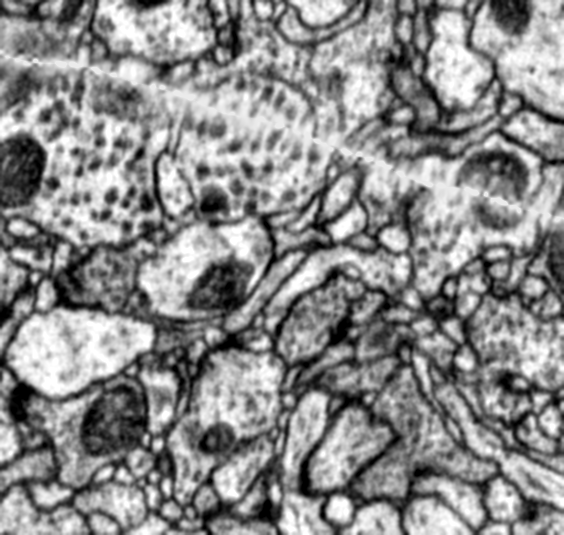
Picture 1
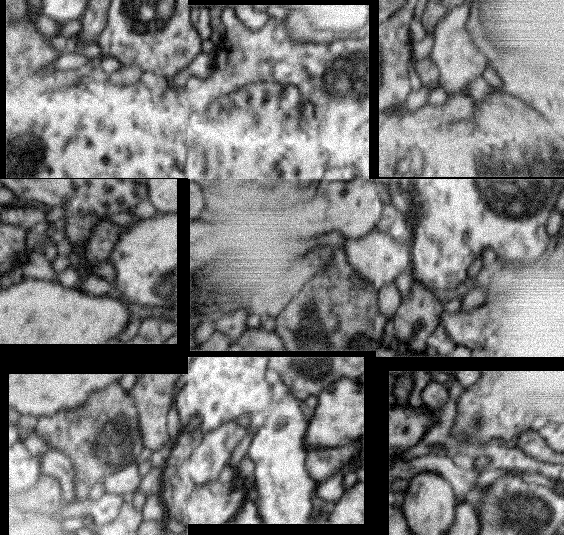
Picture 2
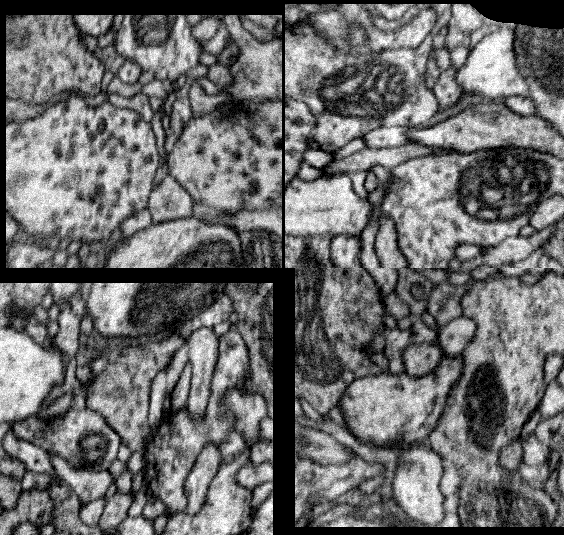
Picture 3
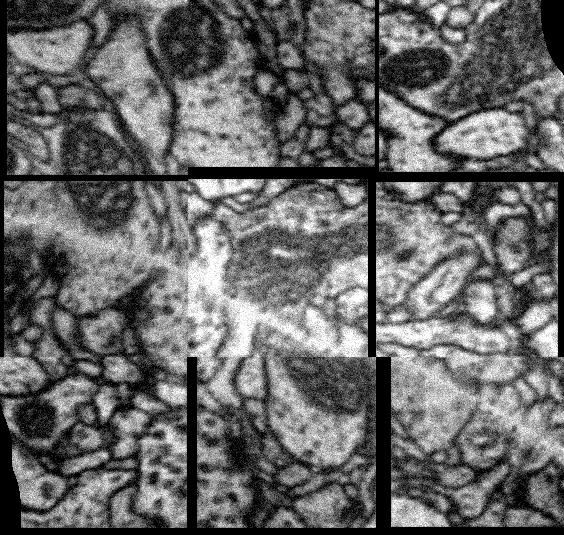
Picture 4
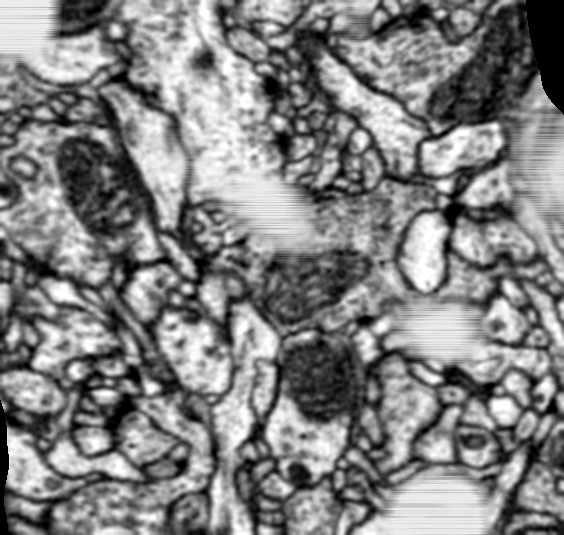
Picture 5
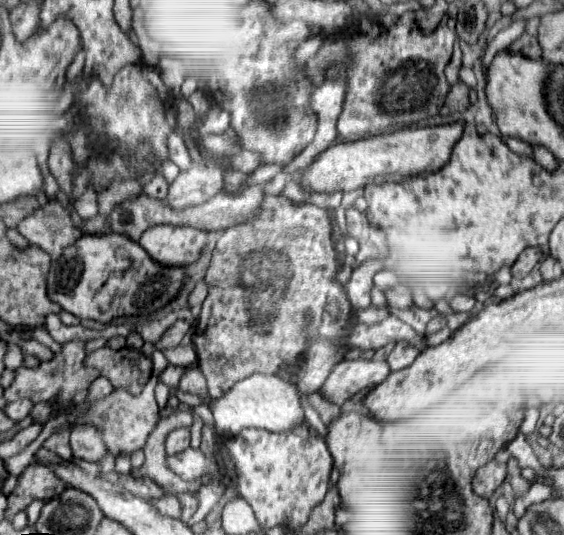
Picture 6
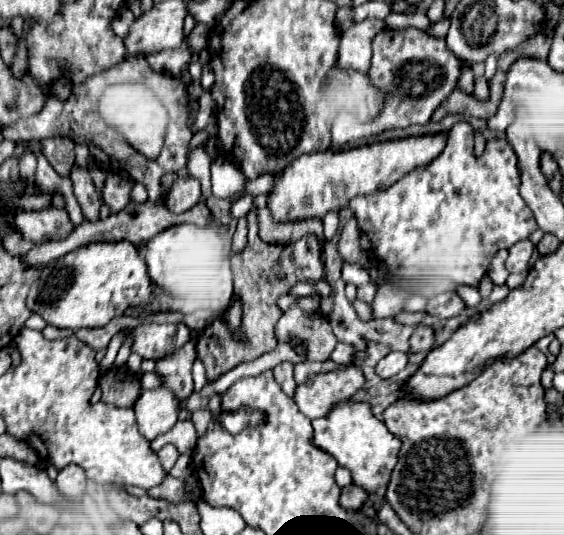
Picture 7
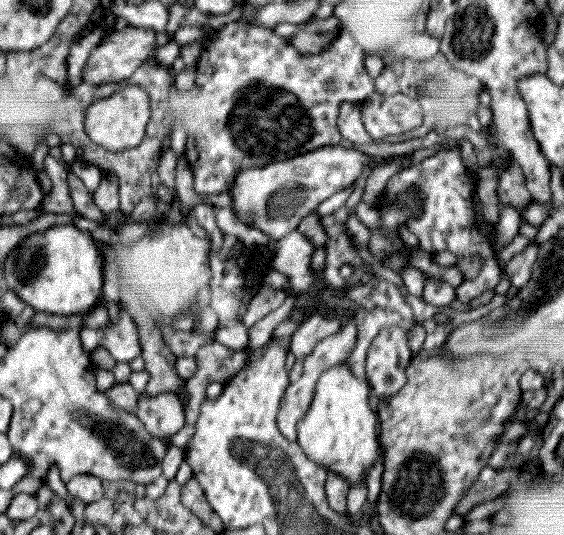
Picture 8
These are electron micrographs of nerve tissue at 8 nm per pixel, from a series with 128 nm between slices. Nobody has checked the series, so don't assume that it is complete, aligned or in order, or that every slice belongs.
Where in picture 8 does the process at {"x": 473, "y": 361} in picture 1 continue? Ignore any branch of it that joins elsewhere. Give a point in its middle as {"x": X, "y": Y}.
{"x": 388, "y": 356}

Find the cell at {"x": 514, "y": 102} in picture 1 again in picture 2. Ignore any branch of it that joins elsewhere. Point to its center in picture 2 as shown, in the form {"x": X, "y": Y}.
{"x": 480, "y": 90}

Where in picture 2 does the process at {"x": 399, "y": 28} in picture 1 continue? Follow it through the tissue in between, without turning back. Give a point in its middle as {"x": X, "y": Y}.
{"x": 417, "y": 31}

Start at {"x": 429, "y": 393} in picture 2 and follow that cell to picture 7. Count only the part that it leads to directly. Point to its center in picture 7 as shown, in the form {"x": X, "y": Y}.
{"x": 314, "y": 398}

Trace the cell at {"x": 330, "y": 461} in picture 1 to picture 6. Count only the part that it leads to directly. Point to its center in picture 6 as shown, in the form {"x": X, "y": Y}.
{"x": 561, "y": 306}

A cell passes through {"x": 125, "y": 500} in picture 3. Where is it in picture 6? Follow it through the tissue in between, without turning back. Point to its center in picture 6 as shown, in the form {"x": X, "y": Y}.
{"x": 156, "y": 467}

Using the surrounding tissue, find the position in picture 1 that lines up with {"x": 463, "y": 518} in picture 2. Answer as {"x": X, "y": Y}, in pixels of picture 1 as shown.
{"x": 464, "y": 528}

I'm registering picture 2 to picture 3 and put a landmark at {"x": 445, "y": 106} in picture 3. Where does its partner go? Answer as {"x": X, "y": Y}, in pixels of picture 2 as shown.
{"x": 432, "y": 88}

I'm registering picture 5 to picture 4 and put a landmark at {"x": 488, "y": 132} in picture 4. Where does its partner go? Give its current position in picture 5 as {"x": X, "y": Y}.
{"x": 480, "y": 131}

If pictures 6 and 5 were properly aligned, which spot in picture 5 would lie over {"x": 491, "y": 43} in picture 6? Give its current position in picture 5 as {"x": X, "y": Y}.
{"x": 30, "y": 66}

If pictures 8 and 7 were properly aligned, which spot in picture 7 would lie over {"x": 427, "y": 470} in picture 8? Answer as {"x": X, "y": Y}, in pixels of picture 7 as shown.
{"x": 440, "y": 463}

